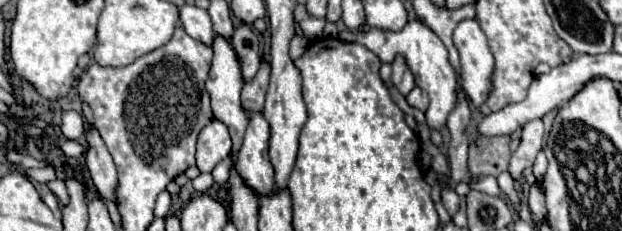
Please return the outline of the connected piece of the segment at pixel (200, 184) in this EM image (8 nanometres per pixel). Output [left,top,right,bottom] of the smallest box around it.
[192,173,214,193]

